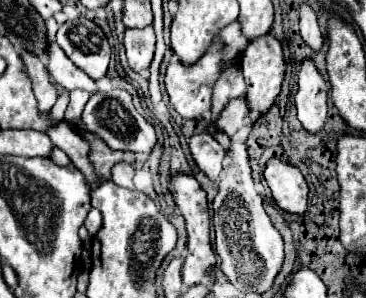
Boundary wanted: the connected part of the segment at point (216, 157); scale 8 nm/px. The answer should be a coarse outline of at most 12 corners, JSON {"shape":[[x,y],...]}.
{"shape":[[210,134],[188,142],[198,168],[218,180],[224,148]]}

